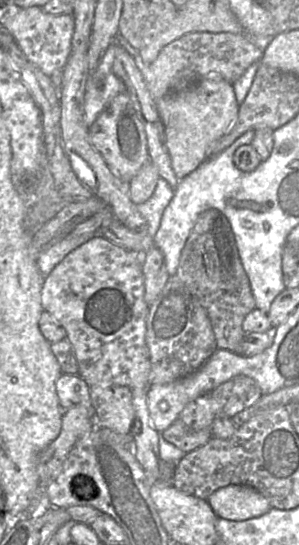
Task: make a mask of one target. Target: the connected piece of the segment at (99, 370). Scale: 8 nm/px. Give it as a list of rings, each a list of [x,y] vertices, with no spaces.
[[[96,235],[71,251],[46,276],[41,290],[43,310],[50,313],[65,329],[78,365],[78,373],[89,387],[126,386],[131,390],[147,390],[151,370],[150,354],[146,345],[146,320],[149,306],[145,299],[141,256],[127,251],[106,238]]]

